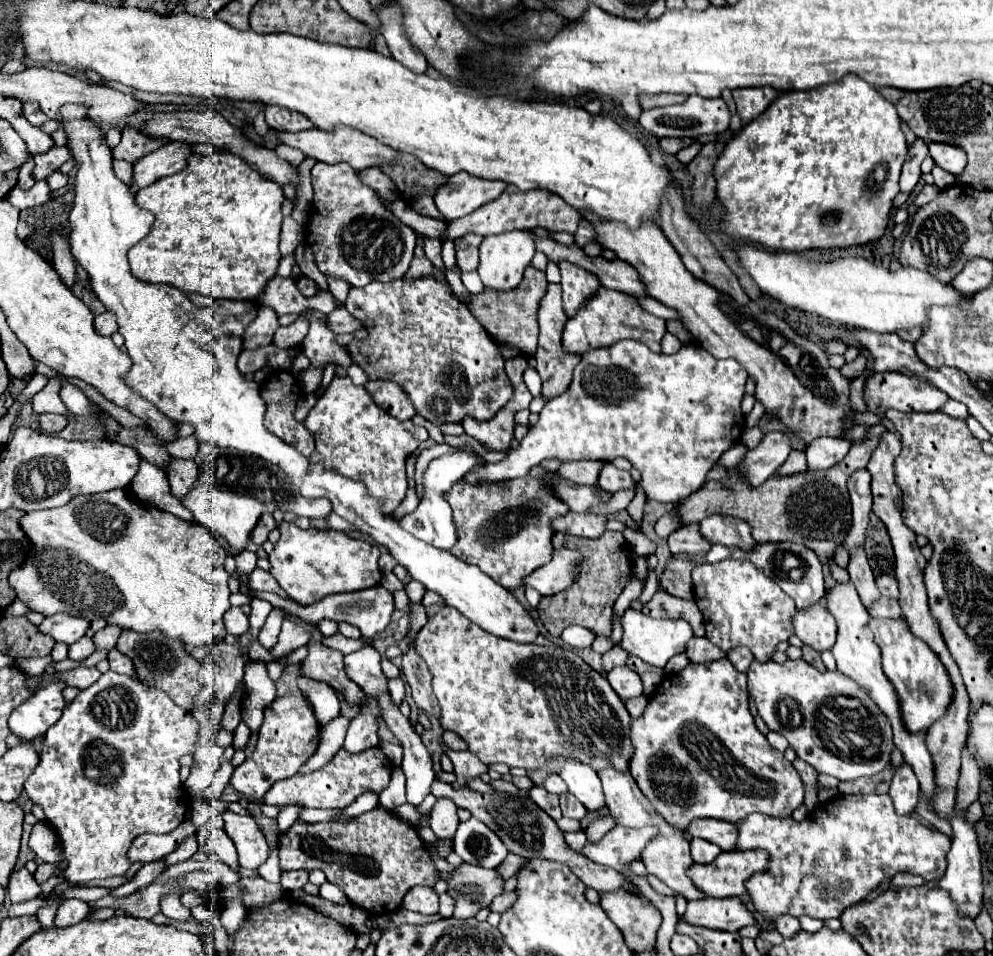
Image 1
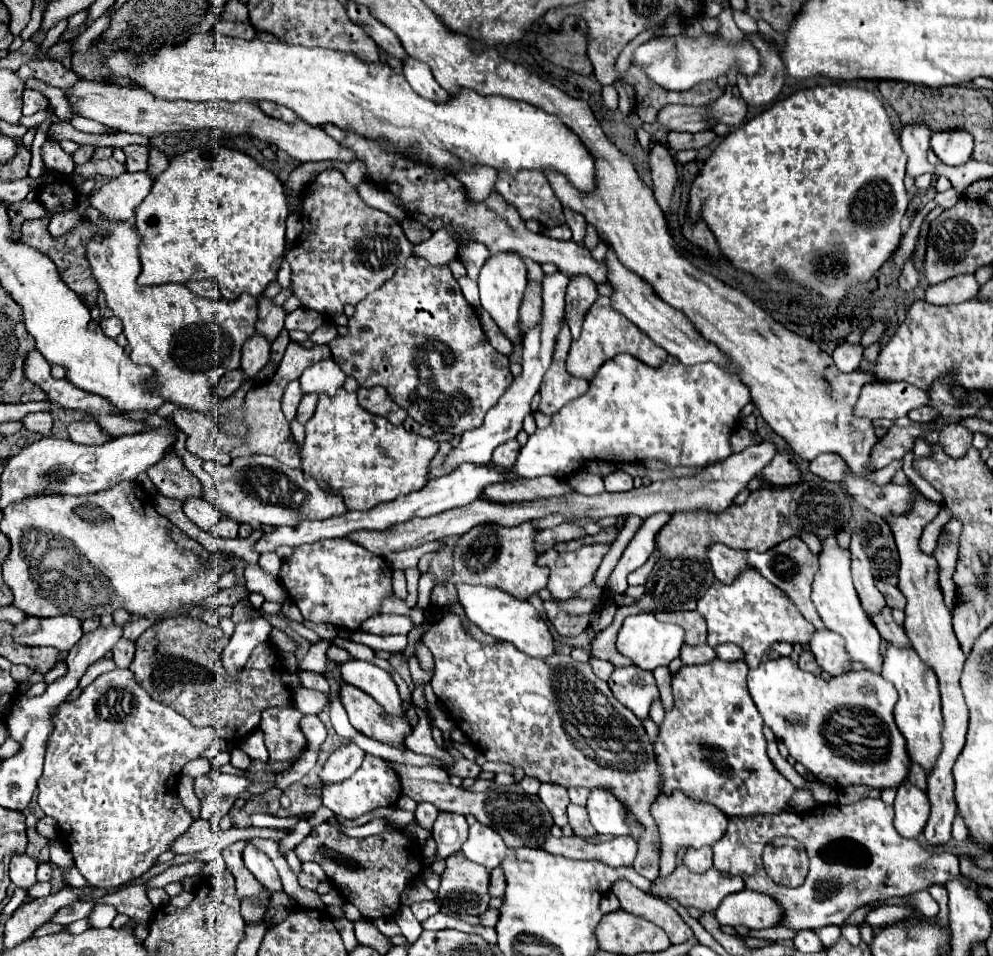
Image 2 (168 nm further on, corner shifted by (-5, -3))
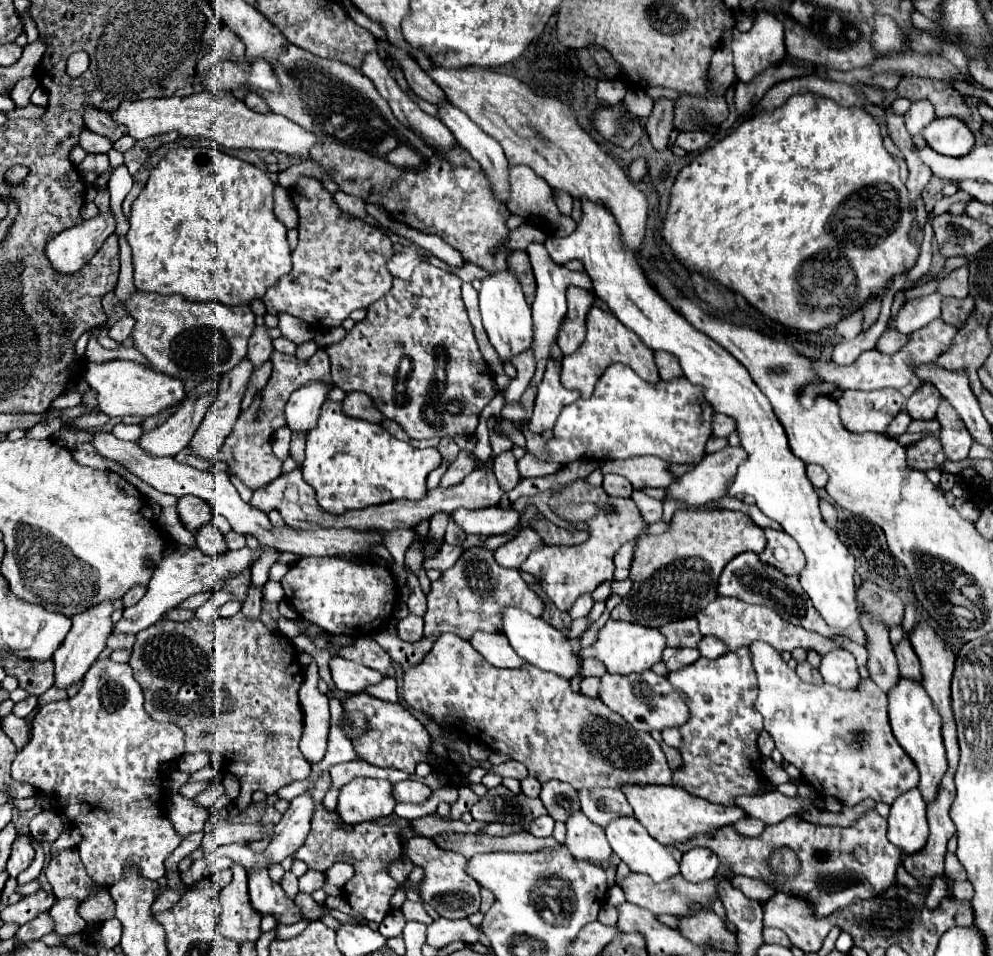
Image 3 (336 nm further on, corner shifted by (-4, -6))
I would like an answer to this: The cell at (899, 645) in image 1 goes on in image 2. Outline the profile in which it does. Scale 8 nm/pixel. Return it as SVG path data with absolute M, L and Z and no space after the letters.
M885 642L885 660L881 676L897 688L899 700L895 704L895 722L901 734L907 740L907 750L913 762L921 764L927 772L933 768L939 752L941 752L941 696L939 696L939 680L913 648L895 648L891 642Z

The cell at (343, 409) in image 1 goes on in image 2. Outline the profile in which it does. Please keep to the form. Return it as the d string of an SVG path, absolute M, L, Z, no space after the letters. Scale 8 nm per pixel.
M339 388L335 396L321 394L317 402L317 410L313 418L305 424L307 436L303 442L303 472L307 476L313 476L321 488L329 488L345 498L345 504L349 510L371 510L381 502L395 500L399 496L411 494L417 488L425 486L425 476L429 468L429 460L437 454L439 444L431 438L425 438L421 434L409 432L403 426L393 426L387 420L367 412L359 406L357 394L347 392L345 388Z

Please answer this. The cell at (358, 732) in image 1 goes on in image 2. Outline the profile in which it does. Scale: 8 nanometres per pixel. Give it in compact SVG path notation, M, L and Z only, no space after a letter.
M349 742L347 746L341 746L339 750L335 750L329 756L323 770L319 772L319 780L321 780L319 788L325 786L327 782L349 778L359 768L363 758L365 758L365 752L359 746L355 746L355 742Z

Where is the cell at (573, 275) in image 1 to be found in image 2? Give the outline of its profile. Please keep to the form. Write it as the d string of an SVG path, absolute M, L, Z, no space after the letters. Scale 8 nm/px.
M573 276L567 286L567 308L565 308L565 320L571 328L573 338L579 338L583 318L591 304L597 300L597 286L589 276Z

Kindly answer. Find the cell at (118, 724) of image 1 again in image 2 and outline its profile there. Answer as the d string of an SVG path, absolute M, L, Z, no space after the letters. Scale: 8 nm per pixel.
M111 670L107 674L101 674L99 680L95 680L91 686L87 686L83 690L83 694L77 698L77 700L71 700L71 702L65 702L57 708L59 712L55 714L55 730L53 734L49 736L47 740L47 754L45 754L45 770L43 770L43 776L39 778L39 784L37 784L37 804L39 808L57 820L59 828L61 830L61 836L63 840L69 844L69 850L73 854L73 860L75 860L75 866L77 870L81 872L81 876L95 888L111 888L111 886L121 886L129 880L135 880L139 878L141 874L145 874L153 862L157 860L157 856L161 852L165 852L169 848L169 844L179 838L187 828L189 824L193 822L191 814L187 808L183 808L183 802L181 798L177 796L177 780L181 776L181 768L193 760L193 758L199 758L217 738L217 734L211 730L211 728L195 728L185 716L181 716L179 712L175 712L175 708L171 706L165 706L165 704L159 704L157 700L153 700L137 682L135 682L135 676L131 676L131 670Z

